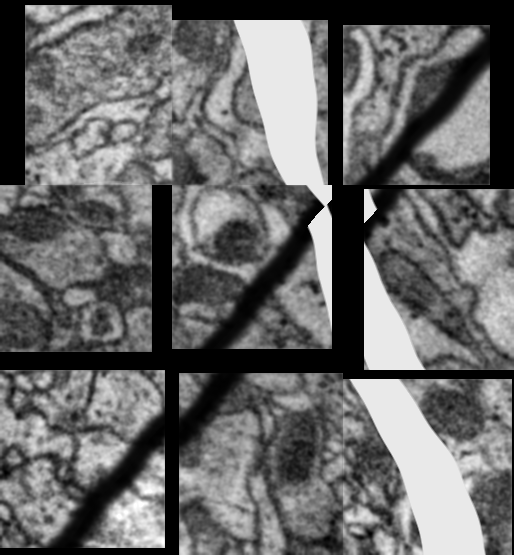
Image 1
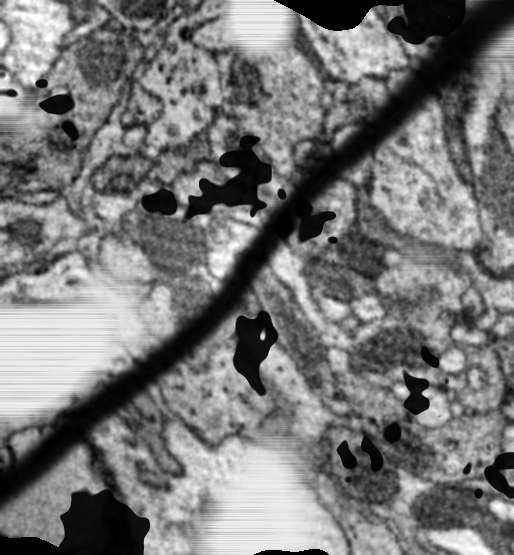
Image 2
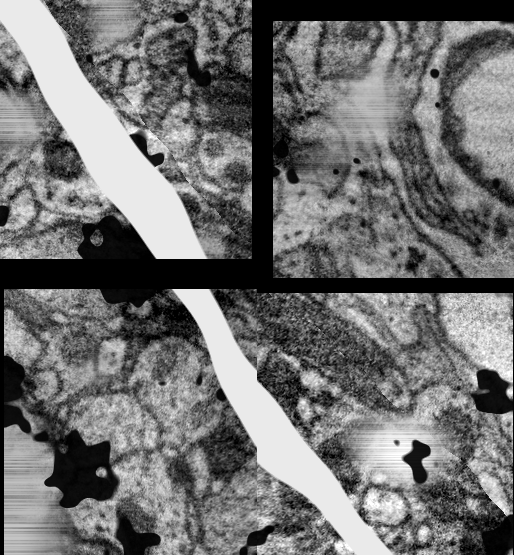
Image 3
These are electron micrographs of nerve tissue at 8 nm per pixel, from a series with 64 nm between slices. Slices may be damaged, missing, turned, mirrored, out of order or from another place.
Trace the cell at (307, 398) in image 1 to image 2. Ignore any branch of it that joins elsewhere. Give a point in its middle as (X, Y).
(339, 361)

